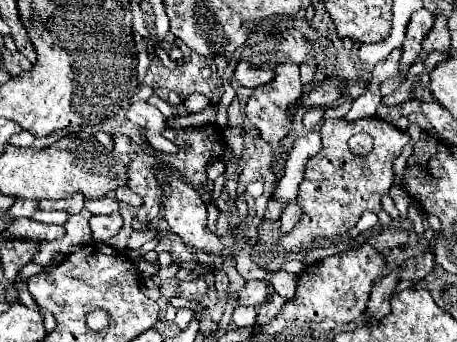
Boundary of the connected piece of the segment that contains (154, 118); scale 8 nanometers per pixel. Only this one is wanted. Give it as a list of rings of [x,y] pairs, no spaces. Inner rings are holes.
[[[138,101],[138,103],[130,105],[126,117],[144,129],[144,135],[154,151],[174,155],[180,149],[162,135],[166,129],[166,117],[156,107],[148,105],[146,101]]]

